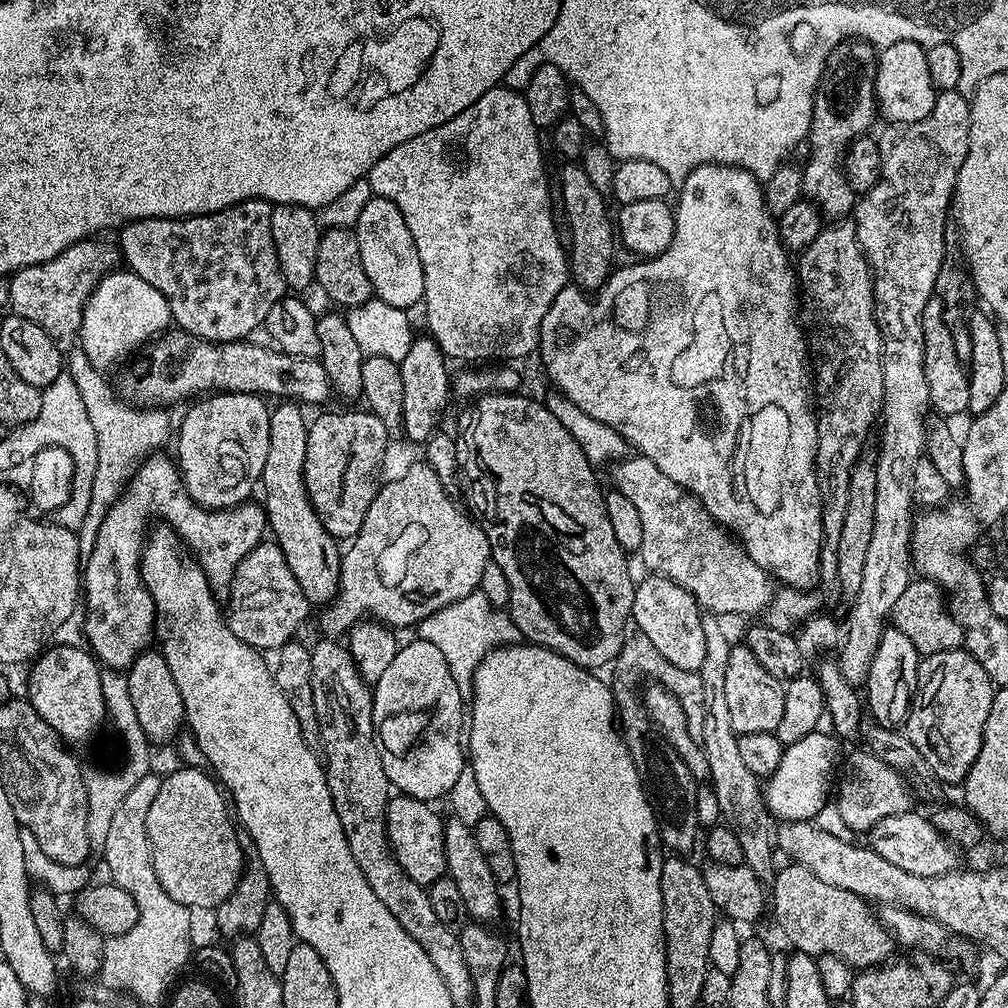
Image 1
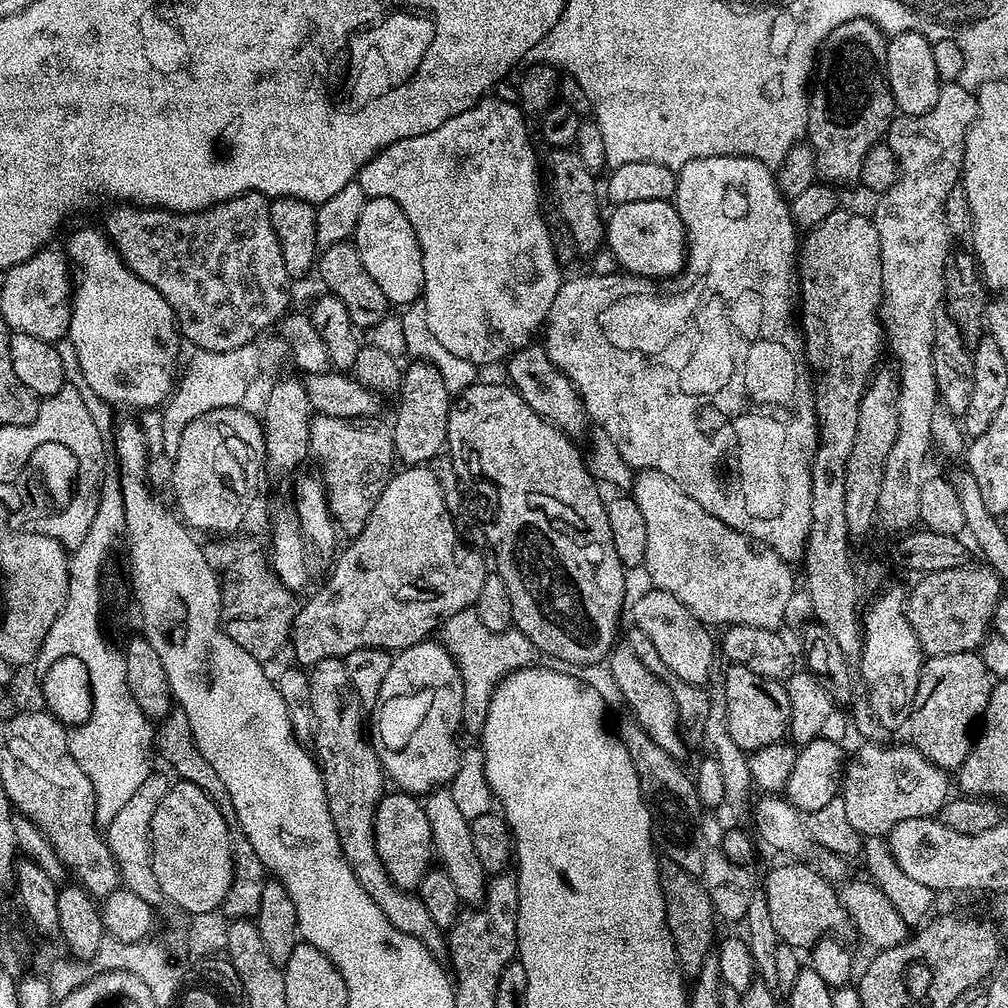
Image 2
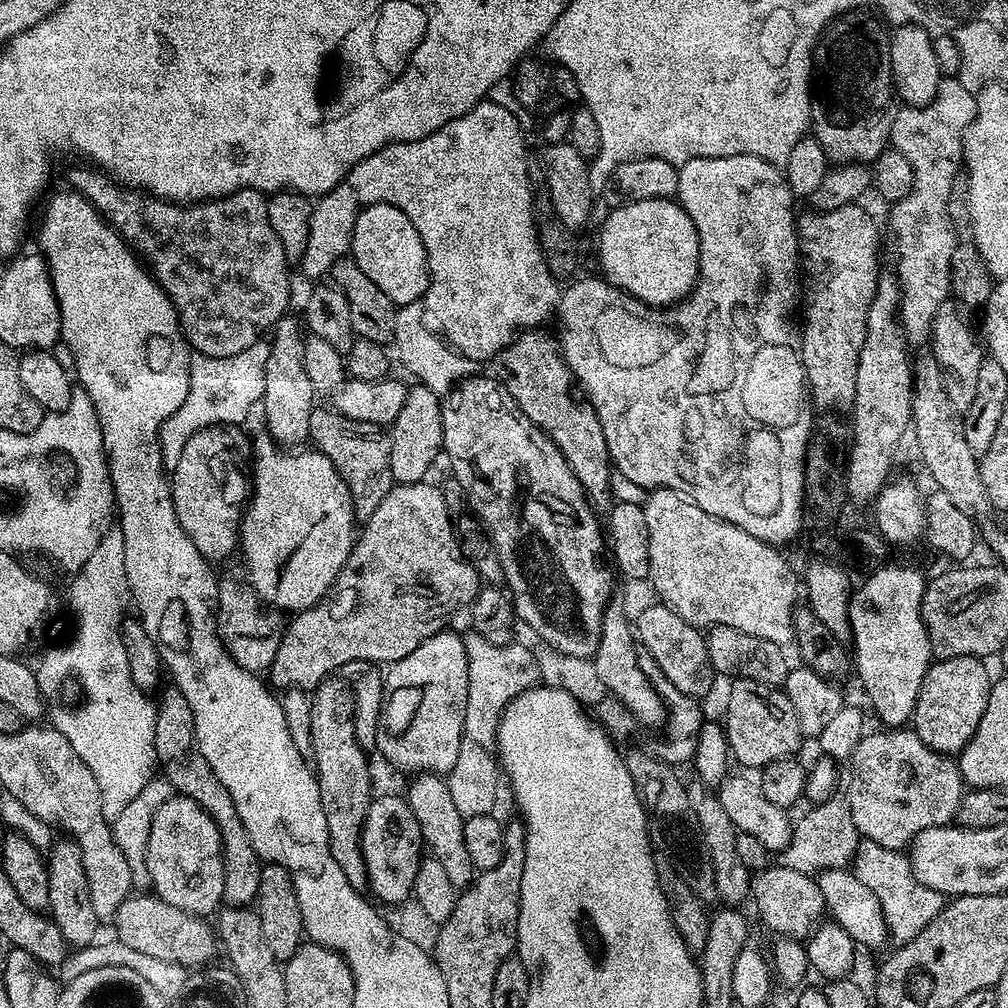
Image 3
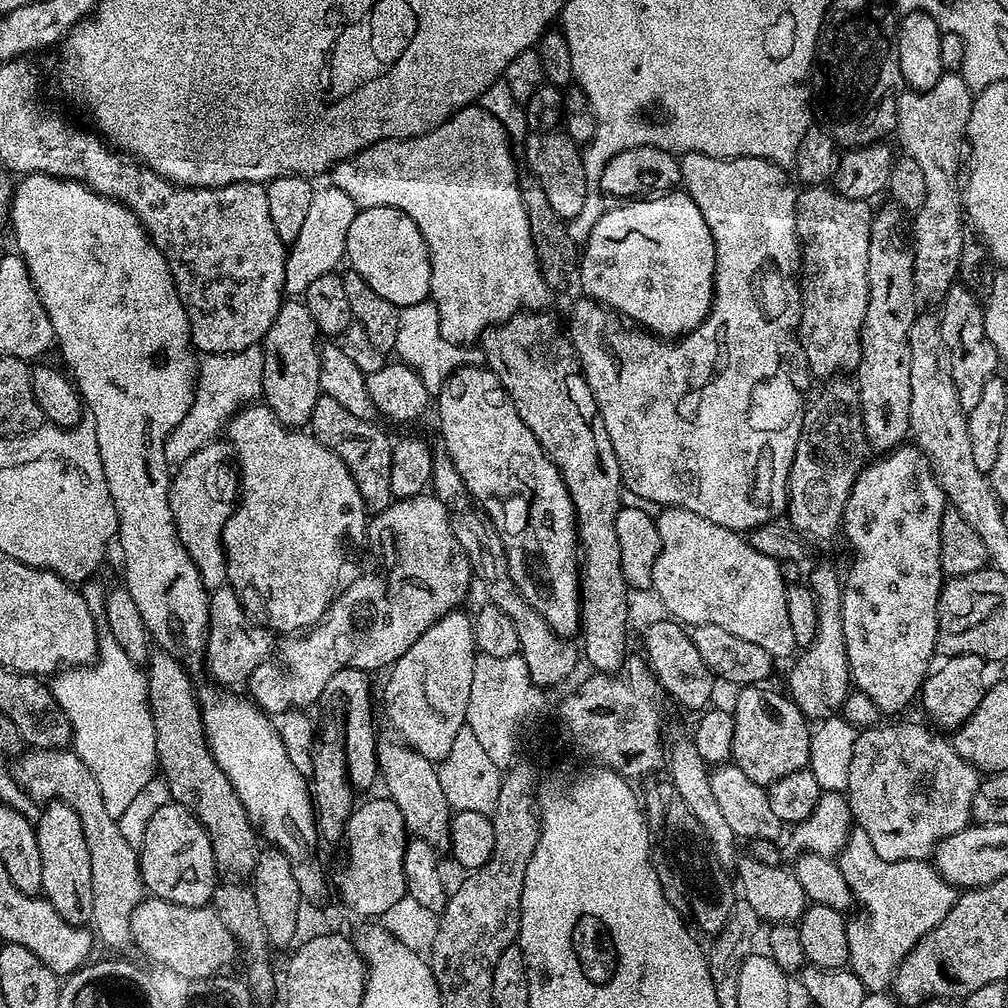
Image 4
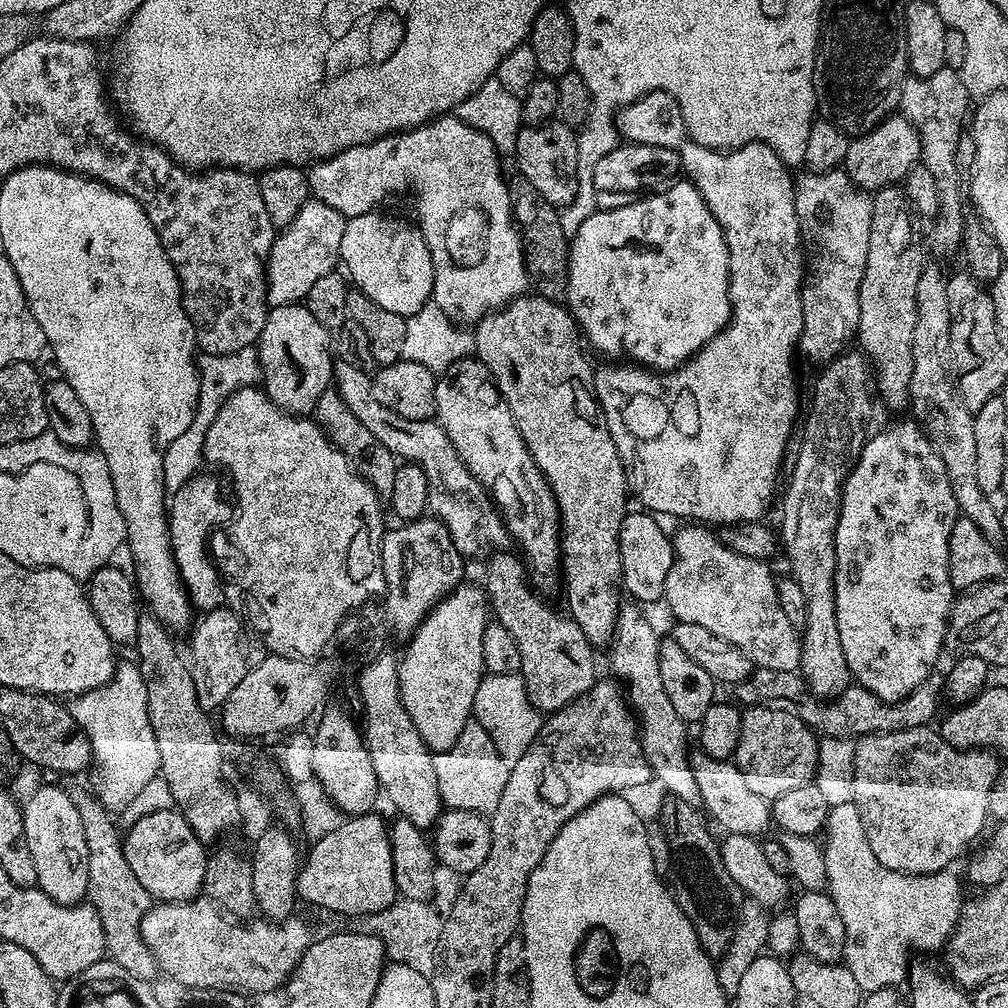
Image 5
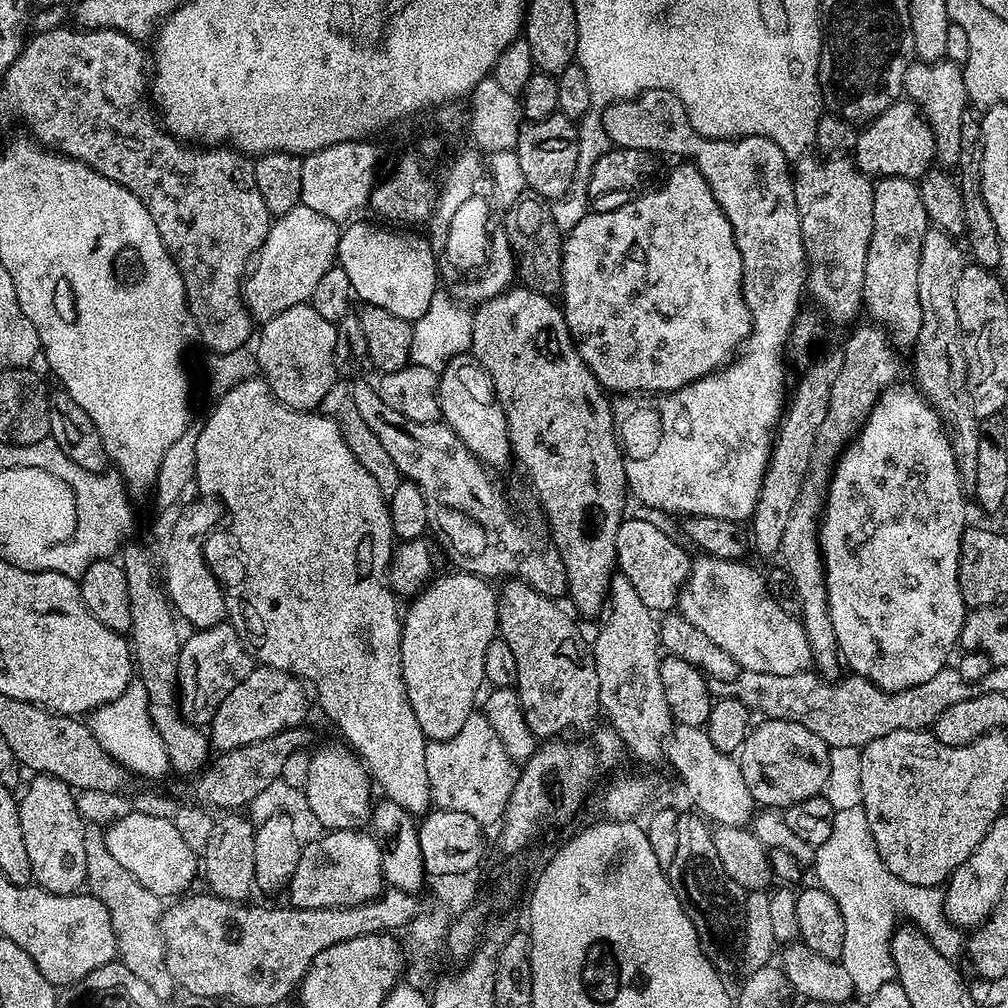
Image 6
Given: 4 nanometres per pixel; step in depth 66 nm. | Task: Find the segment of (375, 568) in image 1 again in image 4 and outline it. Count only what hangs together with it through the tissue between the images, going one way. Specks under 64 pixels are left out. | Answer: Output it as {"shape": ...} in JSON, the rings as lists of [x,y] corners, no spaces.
{"shape":[[[421,494],[405,500],[393,499],[389,508],[375,513],[366,529],[366,544],[376,555],[376,569],[372,576],[360,576],[348,589],[345,587],[315,628],[281,639],[284,640],[281,644],[279,641],[272,655],[248,676],[246,692],[252,703],[269,714],[311,709],[311,704],[324,696],[330,678],[338,670],[357,668],[372,674],[375,668],[391,669],[396,660],[402,658],[402,654],[406,654],[406,650],[410,650],[430,626],[434,626],[434,622],[457,611],[467,598],[474,577],[471,564],[452,533],[448,508],[449,505],[434,494]]]}

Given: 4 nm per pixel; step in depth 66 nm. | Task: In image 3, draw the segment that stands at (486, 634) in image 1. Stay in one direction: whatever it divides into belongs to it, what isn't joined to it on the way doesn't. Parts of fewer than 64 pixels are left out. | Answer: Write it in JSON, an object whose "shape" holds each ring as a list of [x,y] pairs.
{"shape":[[[469,631],[464,636],[468,659],[468,689],[466,690],[466,718],[464,739],[478,742],[478,746],[492,750],[496,746],[496,735],[506,706],[518,694],[541,683],[539,667],[531,647],[521,642],[498,645],[486,642],[482,634]]]}

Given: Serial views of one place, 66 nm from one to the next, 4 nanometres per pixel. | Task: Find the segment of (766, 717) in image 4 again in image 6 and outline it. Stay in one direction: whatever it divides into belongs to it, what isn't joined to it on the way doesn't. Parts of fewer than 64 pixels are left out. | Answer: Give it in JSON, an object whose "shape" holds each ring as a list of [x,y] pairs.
{"shape":[[[761,719],[740,747],[738,763],[757,805],[777,810],[821,795],[830,776],[828,744],[814,730],[806,730],[806,726],[789,720]]]}

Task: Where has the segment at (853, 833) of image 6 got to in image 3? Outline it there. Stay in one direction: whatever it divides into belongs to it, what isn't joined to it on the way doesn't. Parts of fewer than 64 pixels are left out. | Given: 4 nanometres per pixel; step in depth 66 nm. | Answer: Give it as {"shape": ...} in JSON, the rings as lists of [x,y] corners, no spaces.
{"shape":[[[862,838],[852,863],[852,871],[882,906],[884,923],[889,934],[901,944],[919,934],[941,911],[946,900],[940,892],[918,882],[911,859],[899,849],[878,846],[876,842]]]}

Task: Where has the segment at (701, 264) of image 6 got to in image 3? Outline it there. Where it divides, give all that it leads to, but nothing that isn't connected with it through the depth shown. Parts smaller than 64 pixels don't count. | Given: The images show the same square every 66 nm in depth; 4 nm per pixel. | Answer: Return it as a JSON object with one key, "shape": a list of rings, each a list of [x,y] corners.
{"shape":[[[675,199],[621,203],[600,228],[603,279],[628,292],[649,308],[667,309],[687,297],[700,276],[698,230]]]}

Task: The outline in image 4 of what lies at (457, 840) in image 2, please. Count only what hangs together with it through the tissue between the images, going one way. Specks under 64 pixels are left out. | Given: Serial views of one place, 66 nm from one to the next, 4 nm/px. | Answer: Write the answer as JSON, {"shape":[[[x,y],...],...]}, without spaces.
{"shape":[[[381,739],[376,745],[376,757],[380,763],[379,775],[382,777],[382,784],[384,780],[388,787],[387,795],[396,803],[398,810],[402,810],[402,818],[415,839],[426,842],[437,853],[447,853],[454,810],[450,802],[446,802],[437,765],[399,739],[391,739]]]}

